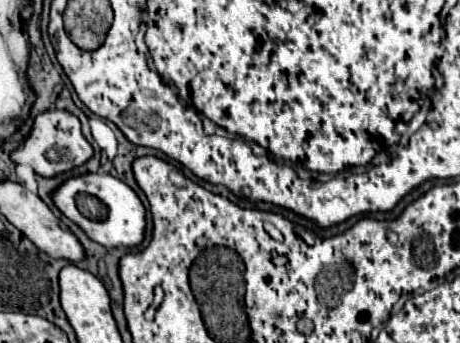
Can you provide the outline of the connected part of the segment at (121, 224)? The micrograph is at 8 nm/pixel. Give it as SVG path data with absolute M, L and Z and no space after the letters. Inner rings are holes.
M88 173L80 177L68 179L56 193L52 195L56 207L82 231L96 243L104 247L138 247L144 241L146 231L146 209L140 201L140 197L130 189L124 181L112 177L112 175L100 175L100 173ZM80 197L92 197L92 199L80 199Z

